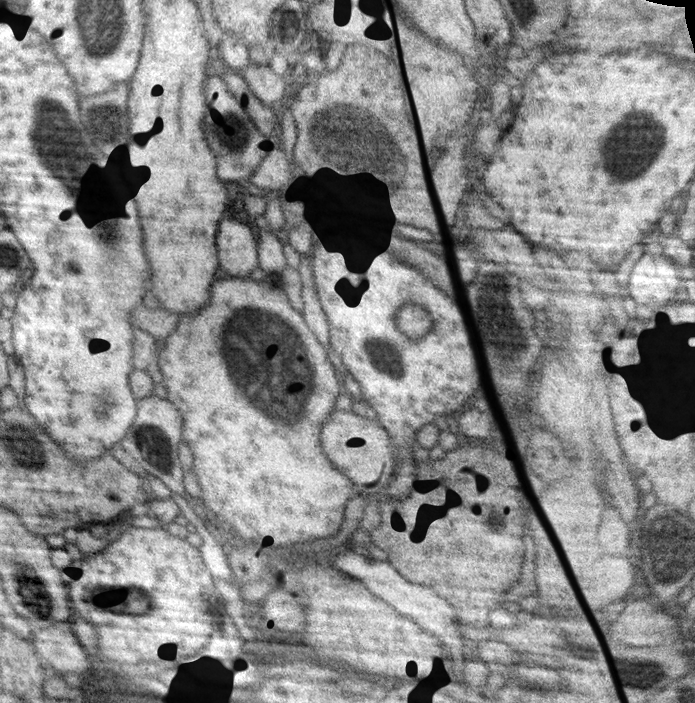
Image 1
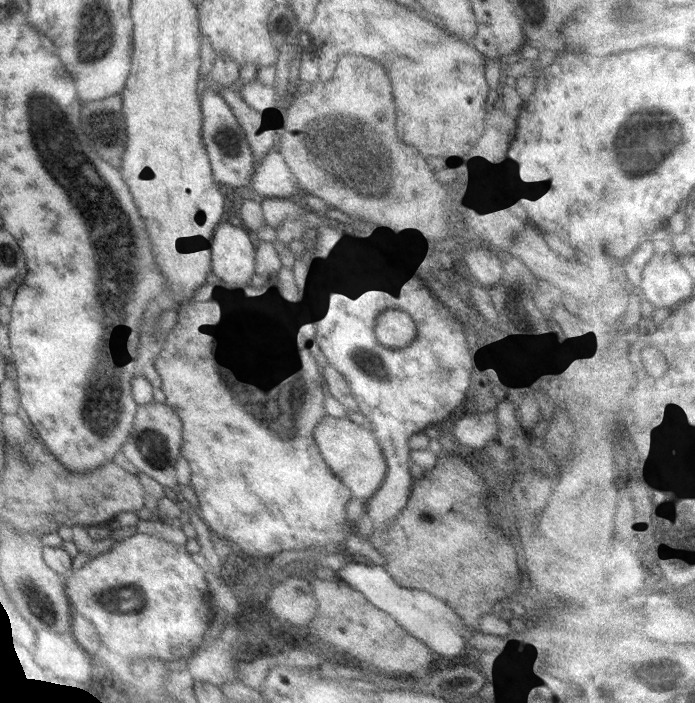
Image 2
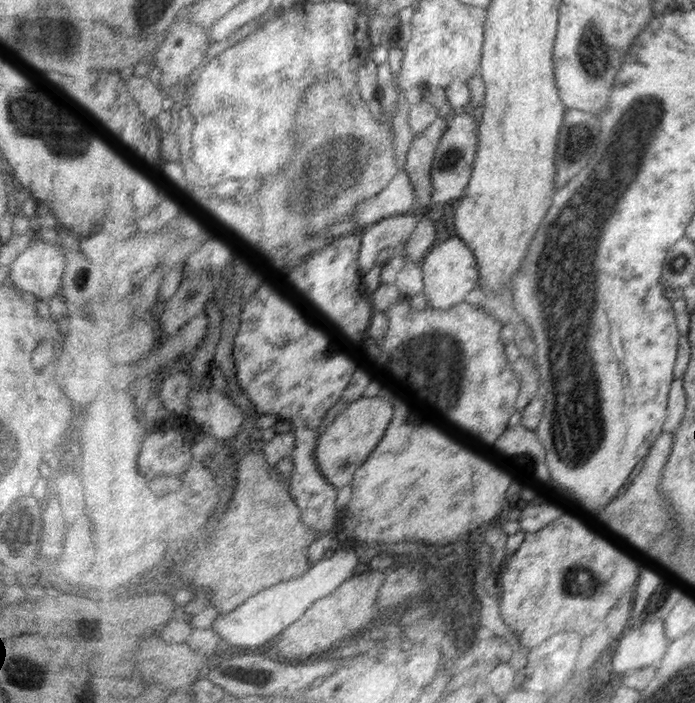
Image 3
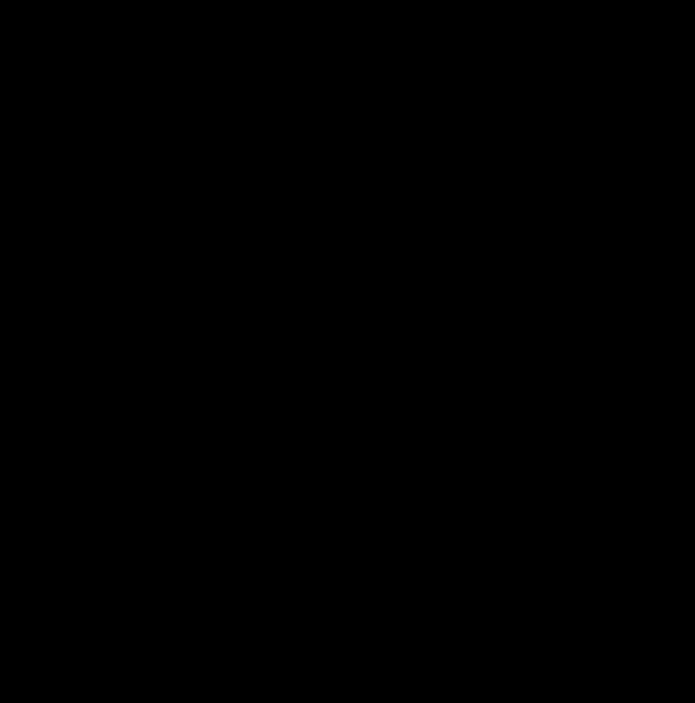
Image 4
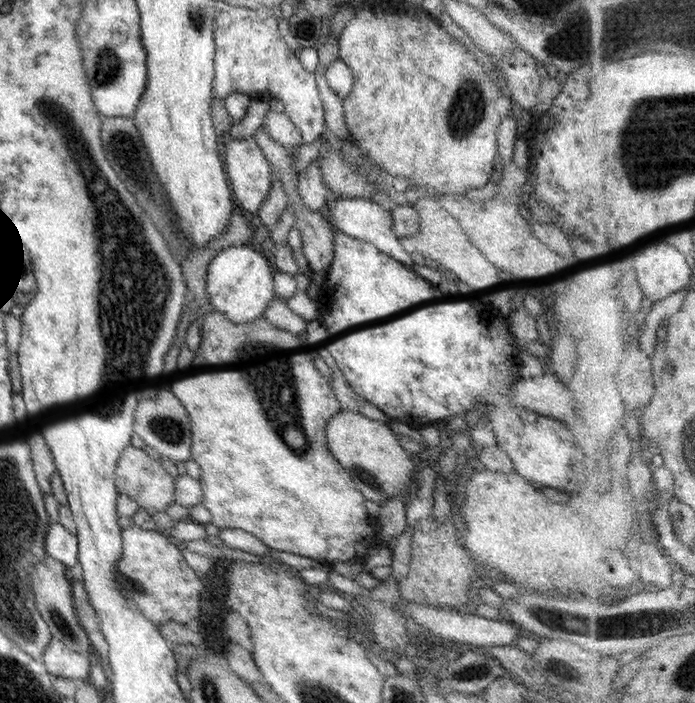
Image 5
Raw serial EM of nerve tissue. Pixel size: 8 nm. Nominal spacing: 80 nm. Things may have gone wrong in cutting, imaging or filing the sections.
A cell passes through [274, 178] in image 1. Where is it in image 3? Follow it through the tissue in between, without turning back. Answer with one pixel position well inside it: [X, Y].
[398, 198]

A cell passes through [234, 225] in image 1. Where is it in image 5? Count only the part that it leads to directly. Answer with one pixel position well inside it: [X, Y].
[240, 283]

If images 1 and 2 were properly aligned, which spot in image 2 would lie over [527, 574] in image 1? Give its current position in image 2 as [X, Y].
[516, 578]

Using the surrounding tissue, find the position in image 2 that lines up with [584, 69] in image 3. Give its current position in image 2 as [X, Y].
[104, 61]

